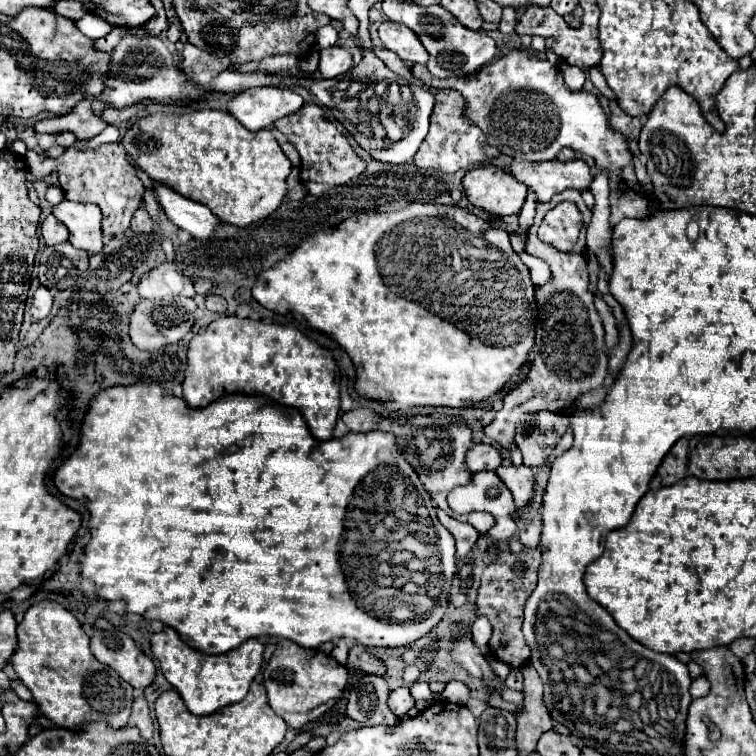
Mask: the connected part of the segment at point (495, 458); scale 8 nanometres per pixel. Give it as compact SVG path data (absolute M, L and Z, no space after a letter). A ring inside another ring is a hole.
M475 444L467 452L467 468L471 472L481 472L481 470L497 470L501 466L501 454L495 446L489 444Z

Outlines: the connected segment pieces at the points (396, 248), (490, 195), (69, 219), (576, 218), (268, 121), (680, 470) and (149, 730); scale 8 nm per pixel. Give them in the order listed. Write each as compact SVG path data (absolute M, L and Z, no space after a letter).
M391 202L377 212L353 214L337 228L313 234L299 246L299 250L293 250L283 258L279 266L259 274L253 286L253 298L267 310L295 314L293 318L297 322L329 334L339 342L353 360L355 390L361 398L379 400L387 410L473 406L499 392L511 378L517 378L521 366L527 364L535 342L535 288L527 266L511 250L507 232L489 228L483 218L477 218L469 210L429 206L435 214L419 214L419 202L407 204L411 220L407 220L405 204Z
M479 166L469 170L461 184L469 204L483 208L491 216L517 214L527 196L527 186L495 166Z
M61 200L53 206L53 216L67 226L69 242L75 248L85 250L87 254L97 254L103 250L101 210L97 206Z
M561 202L545 214L539 226L539 240L555 246L561 252L569 252L577 242L581 226L583 218L577 206L573 202Z
M251 88L233 96L227 102L227 112L233 114L247 130L259 132L271 128L275 120L293 114L303 106L303 98L293 90Z
M681 438L661 462L657 474L653 476L649 488L659 490L663 486L671 486L687 476L687 440Z
M137 698L135 700L133 712L131 712L131 718L129 718L127 726L141 730L143 738L151 738L151 734L153 734L153 722L149 718L149 706L147 706L145 698Z

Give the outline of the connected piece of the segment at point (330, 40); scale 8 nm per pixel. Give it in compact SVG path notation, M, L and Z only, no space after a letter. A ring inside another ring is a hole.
M327 24L327 26L323 26L323 28L319 28L317 30L317 48L329 48L329 46L335 46L337 44L337 30L331 26L331 24Z

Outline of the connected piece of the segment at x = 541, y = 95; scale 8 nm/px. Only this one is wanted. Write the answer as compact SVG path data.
M511 50L479 74L467 78L439 80L425 66L413 66L413 78L433 88L457 88L467 98L467 118L477 124L491 146L515 160L553 160L561 148L573 148L595 160L611 180L611 226L623 218L647 218L649 202L643 186L635 178L633 154L627 138L611 130L607 116L595 94L567 90L563 74L549 60L531 56L525 50Z

